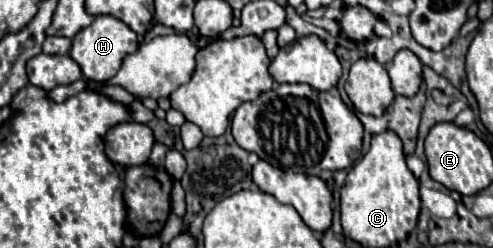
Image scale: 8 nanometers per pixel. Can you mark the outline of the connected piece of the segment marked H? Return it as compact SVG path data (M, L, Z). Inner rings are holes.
M95 16L91 26L83 28L83 30L79 30L79 34L75 34L73 46L71 46L71 58L81 66L83 76L87 80L103 82L103 80L113 78L119 72L123 58L127 54L133 54L137 48L139 48L137 34L127 24L123 24L115 16Z

